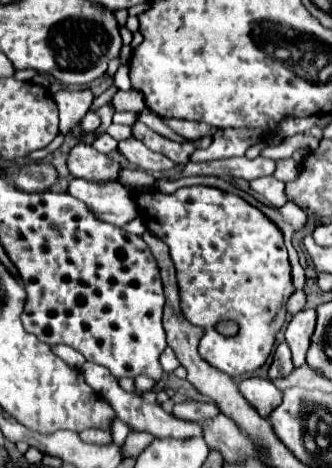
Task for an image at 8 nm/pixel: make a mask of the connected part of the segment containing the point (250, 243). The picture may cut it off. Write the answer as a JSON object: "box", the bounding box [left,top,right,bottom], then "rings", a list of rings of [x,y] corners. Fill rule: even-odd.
{"box":[133,187,295,377],"rings":[[[151,187],[133,191],[133,199],[147,231],[159,235],[159,239],[163,239],[169,247],[171,259],[177,269],[181,311],[187,321],[203,329],[199,355],[209,365],[231,377],[253,375],[267,363],[277,341],[277,333],[287,323],[287,299],[295,291],[295,287],[291,285],[291,265],[279,227],[263,211],[259,211],[239,195],[215,187],[181,187],[171,195]],[[221,321],[235,321],[239,325],[237,335],[221,335],[215,329]]]}

